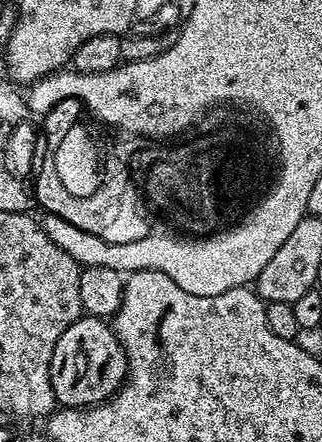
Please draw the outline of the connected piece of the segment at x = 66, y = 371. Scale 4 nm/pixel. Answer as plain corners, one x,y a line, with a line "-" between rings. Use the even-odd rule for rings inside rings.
93,317
77,319
64,333
60,333
60,341
56,341
56,349
52,353
52,365
50,376
52,377
52,389
55,400
63,408
67,407
94,407
106,399
114,396
115,391
124,382
126,370
126,355
122,352
120,341
114,335
113,326
107,320

